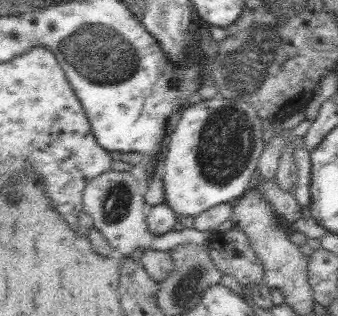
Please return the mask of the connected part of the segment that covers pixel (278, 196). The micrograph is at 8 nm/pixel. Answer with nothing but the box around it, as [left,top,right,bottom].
[253,177,302,225]

